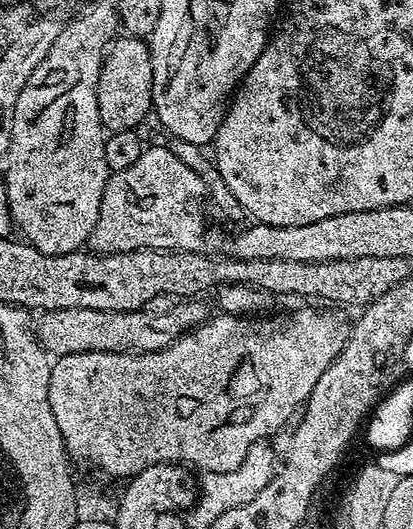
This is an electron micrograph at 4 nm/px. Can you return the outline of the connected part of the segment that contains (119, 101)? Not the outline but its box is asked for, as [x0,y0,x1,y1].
[98,36,152,131]

